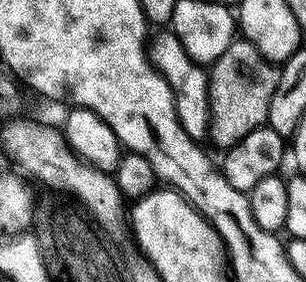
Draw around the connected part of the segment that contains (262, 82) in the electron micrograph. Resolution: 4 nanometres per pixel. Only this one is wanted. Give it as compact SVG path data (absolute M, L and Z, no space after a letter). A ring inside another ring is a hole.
M233 40L220 59L211 63L208 75L212 108L211 141L216 141L221 148L227 148L265 125L270 100L274 96L274 88L278 88L279 79L280 66L277 63L267 58L254 44Z

